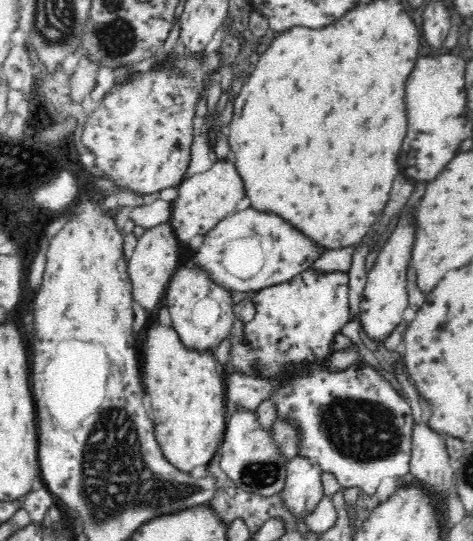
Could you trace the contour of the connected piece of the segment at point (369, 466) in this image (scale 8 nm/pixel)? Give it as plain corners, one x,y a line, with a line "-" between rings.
307,269
301,272
296,278
290,279
289,281
284,281
283,283
278,283
277,285
263,288
256,292
255,296
255,306
256,315
249,321
244,323
243,327
243,337
244,340
232,339
231,346
231,365
233,365
234,371
240,371
245,375
251,375
259,379
278,379
280,384
274,389
274,392
270,395
270,399
274,401
274,406
276,407
276,417
278,419
286,419
286,421
292,421
297,430
299,430
299,444
301,444
301,449
299,449
299,456
307,457
311,462
319,464
321,471
325,473
331,473
335,475
335,479
341,485
343,490
350,488
359,488
361,492
367,494
368,496
373,496
376,493
379,483
385,479
385,477
393,477
398,483
401,481
403,475
409,473
409,459
411,458
411,442
412,442
412,432
414,431
415,416
413,414
412,408
409,405
407,399
402,398
400,392
395,390
391,384
383,378
377,372
377,369
369,366
362,361
355,361
349,367
344,370
329,370
327,368
327,363
331,359
336,351
333,348
334,337
337,333
340,333
341,327
350,321
350,307
348,302
348,272
345,271
331,271
331,273
317,273
314,269

